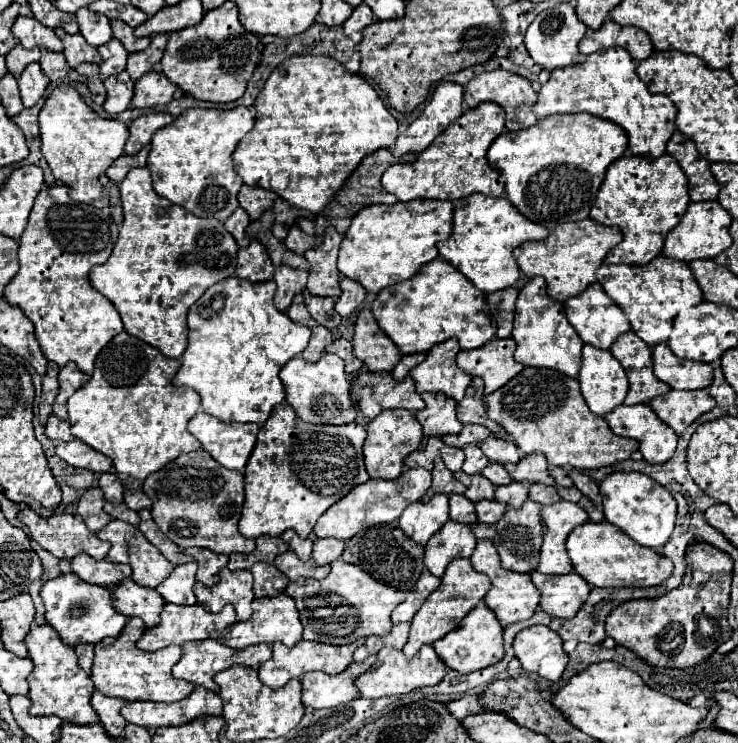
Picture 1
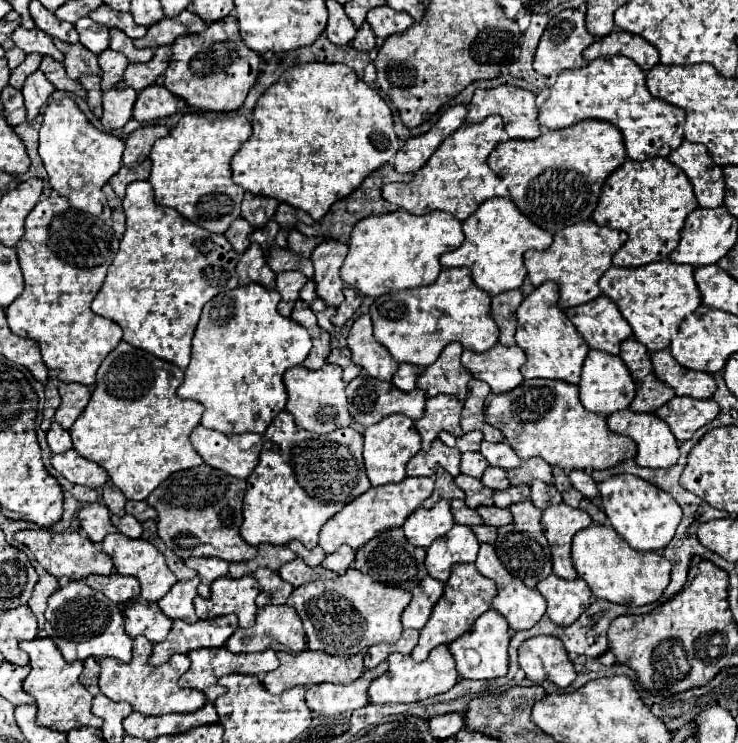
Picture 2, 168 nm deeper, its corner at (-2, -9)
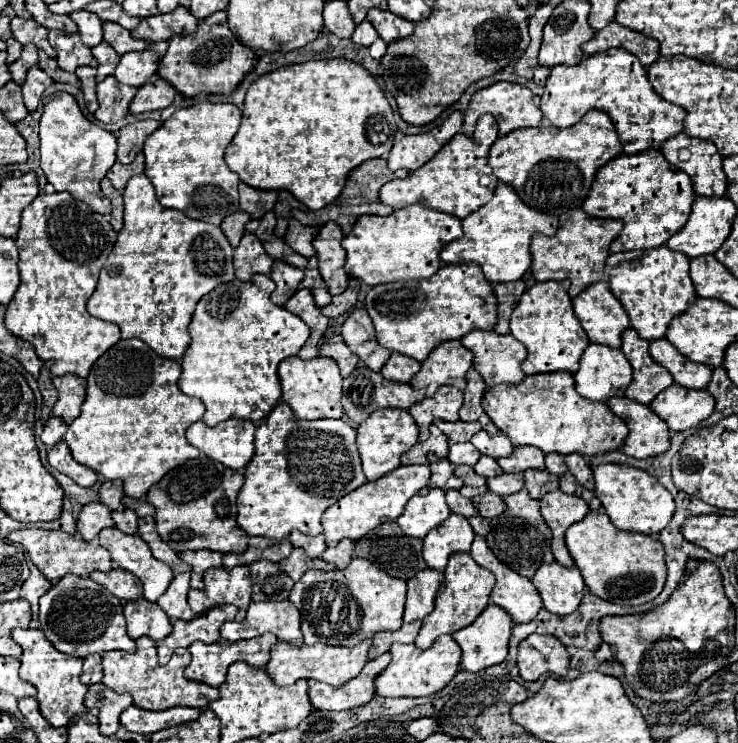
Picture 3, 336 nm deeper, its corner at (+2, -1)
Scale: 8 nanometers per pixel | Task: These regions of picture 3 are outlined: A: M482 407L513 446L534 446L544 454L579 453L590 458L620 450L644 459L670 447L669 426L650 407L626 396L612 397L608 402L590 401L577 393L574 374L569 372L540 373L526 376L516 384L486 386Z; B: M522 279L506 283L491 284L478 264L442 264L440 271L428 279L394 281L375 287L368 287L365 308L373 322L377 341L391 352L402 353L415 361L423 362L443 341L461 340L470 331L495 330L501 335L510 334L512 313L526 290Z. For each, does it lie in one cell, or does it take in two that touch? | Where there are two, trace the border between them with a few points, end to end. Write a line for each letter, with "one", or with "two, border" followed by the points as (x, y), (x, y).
A: two, border (608, 402), (607, 405), (628, 429), (621, 449)
B: two, border (494, 284), (493, 292), (496, 299), (497, 314), (494, 329)

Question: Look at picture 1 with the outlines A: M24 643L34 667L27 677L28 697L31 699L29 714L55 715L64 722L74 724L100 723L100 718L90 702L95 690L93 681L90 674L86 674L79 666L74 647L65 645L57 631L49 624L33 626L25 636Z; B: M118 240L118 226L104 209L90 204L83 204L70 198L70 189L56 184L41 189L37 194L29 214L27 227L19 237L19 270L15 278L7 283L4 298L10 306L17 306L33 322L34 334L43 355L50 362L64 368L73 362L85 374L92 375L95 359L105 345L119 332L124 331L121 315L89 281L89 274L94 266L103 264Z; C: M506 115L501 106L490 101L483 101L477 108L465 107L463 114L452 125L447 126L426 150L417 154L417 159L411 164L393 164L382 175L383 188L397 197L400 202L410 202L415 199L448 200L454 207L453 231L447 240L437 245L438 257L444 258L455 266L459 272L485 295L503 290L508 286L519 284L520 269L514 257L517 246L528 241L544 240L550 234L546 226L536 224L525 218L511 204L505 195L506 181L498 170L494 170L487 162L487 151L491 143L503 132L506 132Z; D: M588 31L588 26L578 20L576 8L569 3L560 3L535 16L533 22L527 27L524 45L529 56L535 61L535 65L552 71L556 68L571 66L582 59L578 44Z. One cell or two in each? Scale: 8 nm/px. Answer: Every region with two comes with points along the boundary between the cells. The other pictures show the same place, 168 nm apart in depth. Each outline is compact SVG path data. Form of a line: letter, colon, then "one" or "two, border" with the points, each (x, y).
A: one
B: one
C: two, border (504, 194), (492, 197), (485, 193), (474, 192), (452, 203)
D: one

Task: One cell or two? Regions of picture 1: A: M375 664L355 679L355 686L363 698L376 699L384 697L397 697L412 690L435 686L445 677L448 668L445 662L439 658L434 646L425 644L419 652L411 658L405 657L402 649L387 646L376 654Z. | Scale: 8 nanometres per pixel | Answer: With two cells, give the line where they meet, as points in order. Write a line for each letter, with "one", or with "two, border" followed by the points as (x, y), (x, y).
A: one

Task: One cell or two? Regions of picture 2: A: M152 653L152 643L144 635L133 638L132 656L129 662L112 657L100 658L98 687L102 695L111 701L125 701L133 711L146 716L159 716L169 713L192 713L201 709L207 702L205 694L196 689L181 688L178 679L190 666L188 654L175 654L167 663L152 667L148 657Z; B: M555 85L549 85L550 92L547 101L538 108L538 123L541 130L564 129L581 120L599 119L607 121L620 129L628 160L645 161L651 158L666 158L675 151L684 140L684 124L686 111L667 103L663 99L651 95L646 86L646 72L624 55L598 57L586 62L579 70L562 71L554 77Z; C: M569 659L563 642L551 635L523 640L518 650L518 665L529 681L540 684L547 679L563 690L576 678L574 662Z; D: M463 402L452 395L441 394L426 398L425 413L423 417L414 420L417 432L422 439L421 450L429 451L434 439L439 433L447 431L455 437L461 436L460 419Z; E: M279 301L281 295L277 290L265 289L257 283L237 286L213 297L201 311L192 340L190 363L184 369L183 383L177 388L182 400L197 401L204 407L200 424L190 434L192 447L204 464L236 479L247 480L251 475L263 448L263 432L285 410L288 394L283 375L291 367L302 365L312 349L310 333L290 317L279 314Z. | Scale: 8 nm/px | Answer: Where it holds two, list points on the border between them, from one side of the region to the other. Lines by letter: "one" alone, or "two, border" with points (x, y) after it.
A: one
B: one
C: one
D: one
E: two, border (200, 424), (226, 433), (252, 431), (262, 434)

